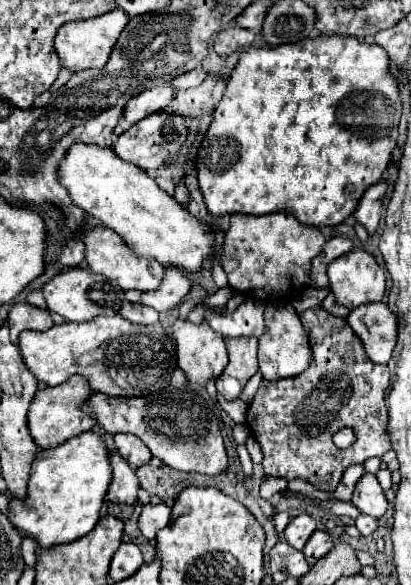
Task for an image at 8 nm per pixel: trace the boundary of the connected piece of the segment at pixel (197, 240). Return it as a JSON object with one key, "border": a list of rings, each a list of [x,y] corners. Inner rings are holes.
{"border":[[[72,144],[60,160],[58,180],[78,208],[120,234],[138,256],[154,258],[164,266],[182,266],[190,272],[208,266],[214,254],[214,236],[206,234],[206,226],[160,190],[144,170],[120,160],[112,148]]]}

